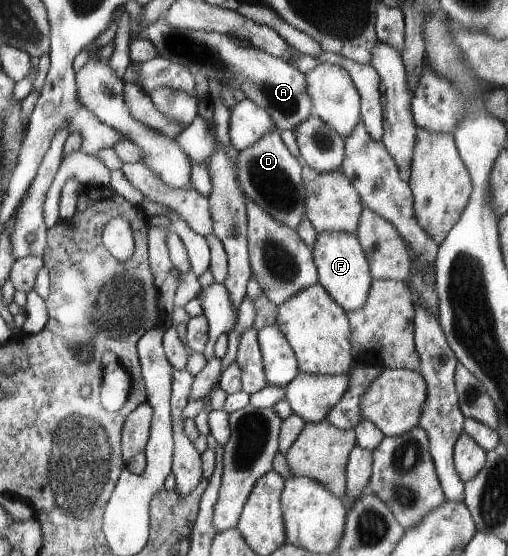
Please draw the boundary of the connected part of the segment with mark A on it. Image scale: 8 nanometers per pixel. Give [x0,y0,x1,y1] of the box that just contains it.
[139,17,312,131]

